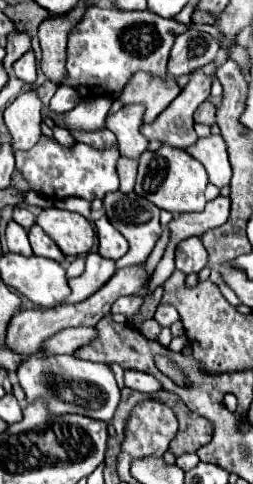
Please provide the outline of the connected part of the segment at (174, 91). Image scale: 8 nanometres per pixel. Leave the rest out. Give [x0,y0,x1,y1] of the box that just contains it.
[119,72,181,124]

